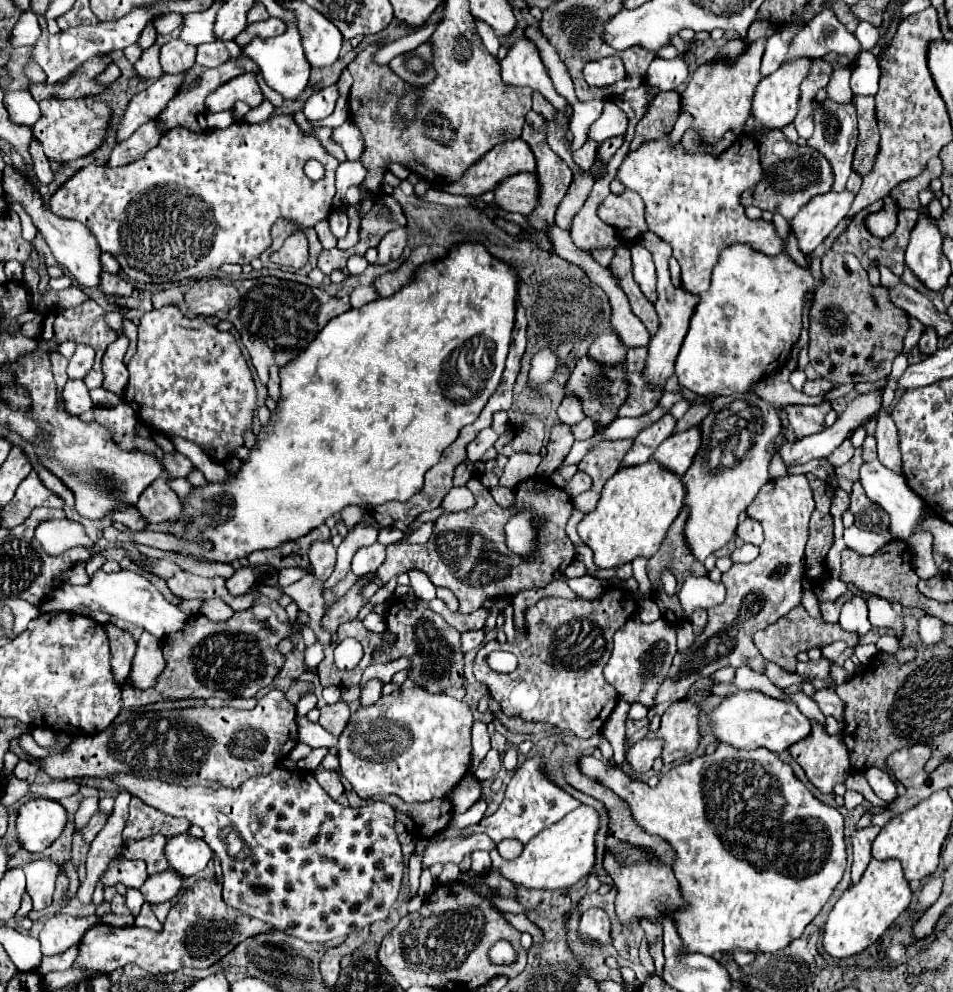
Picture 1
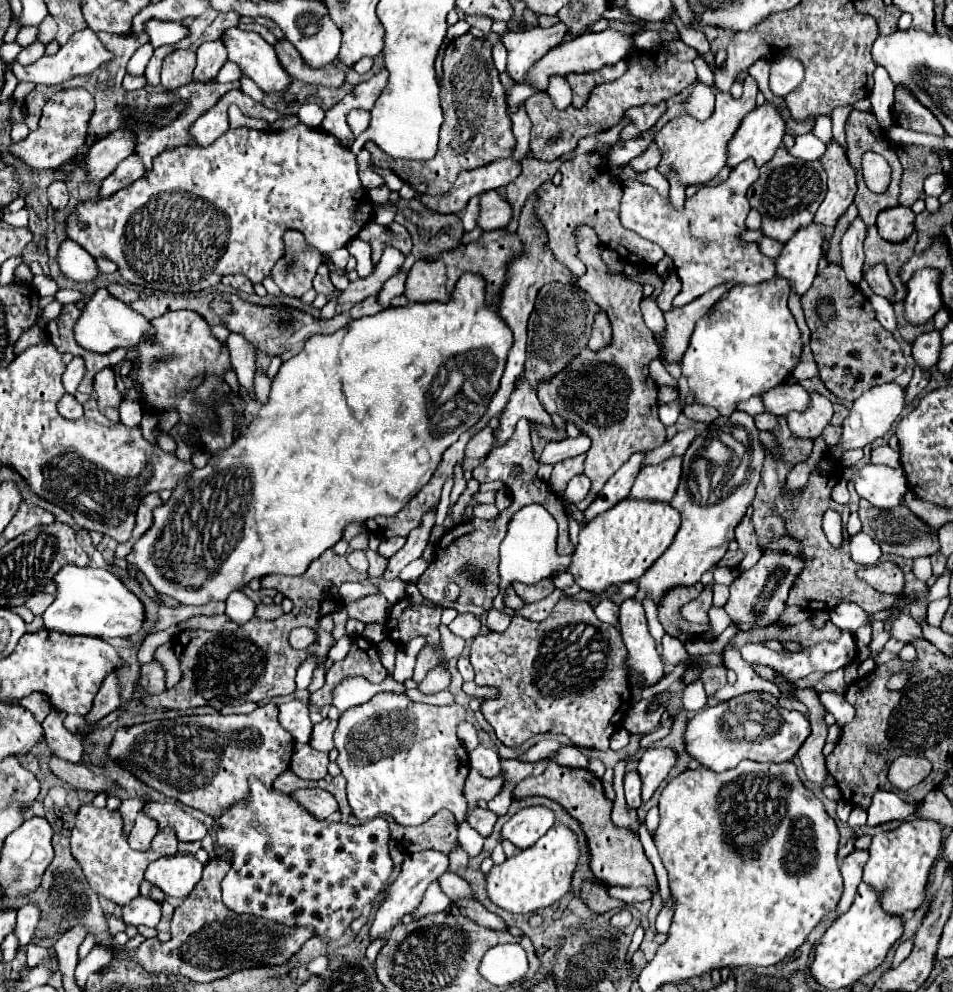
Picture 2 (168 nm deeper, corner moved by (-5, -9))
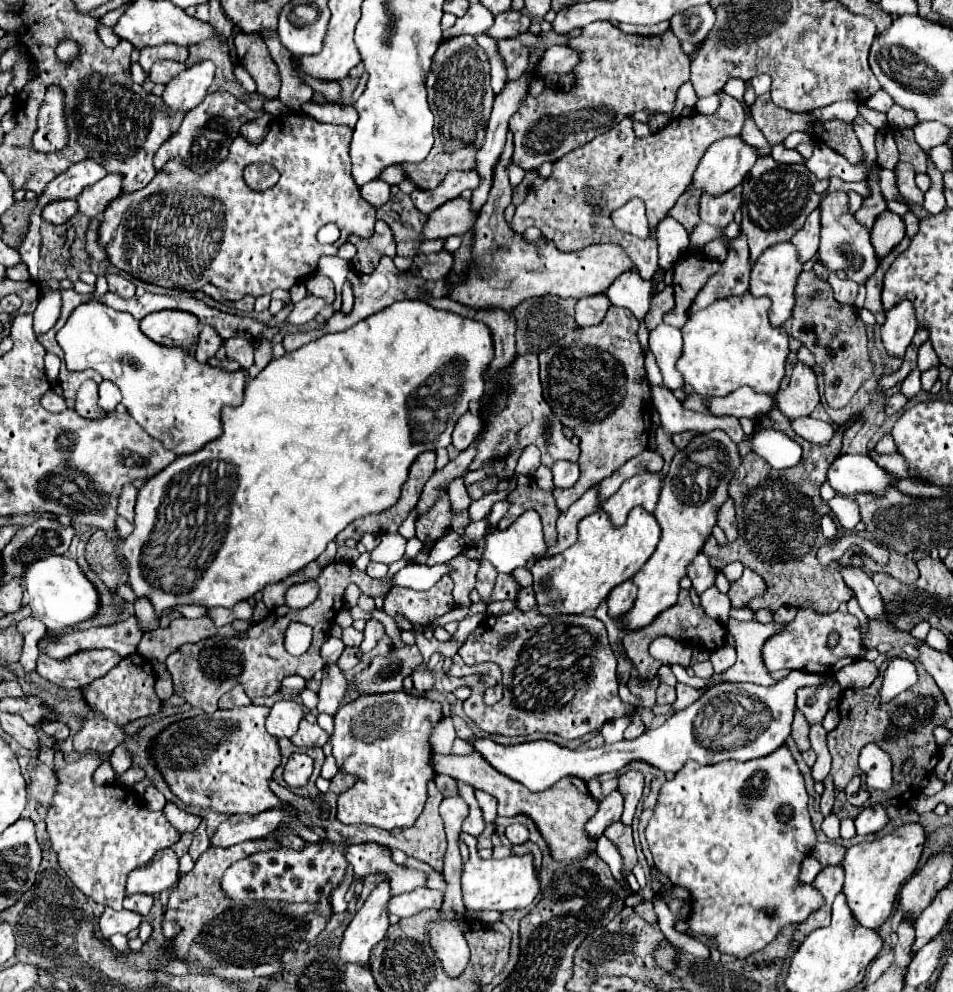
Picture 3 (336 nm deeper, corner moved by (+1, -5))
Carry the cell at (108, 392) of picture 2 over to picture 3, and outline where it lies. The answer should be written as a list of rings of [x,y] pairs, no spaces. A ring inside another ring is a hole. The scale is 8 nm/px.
[[[85,380],[77,392],[75,398],[75,410],[77,414],[85,418],[103,418],[105,412],[97,406],[97,382]]]

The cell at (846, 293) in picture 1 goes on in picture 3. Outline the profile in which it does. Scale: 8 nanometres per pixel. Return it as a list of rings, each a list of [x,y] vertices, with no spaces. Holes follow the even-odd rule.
[[[813,270],[803,272],[799,276],[795,298],[797,302],[793,308],[791,336],[801,340],[803,346],[807,346],[815,356],[817,366],[823,368],[827,404],[831,408],[843,408],[861,388],[861,384],[873,376],[865,322],[861,320],[859,310],[855,306],[837,302],[831,284],[821,280]]]

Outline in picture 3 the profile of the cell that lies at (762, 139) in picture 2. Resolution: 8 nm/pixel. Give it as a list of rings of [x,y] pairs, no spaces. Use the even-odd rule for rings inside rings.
[[[727,136],[709,146],[701,158],[693,184],[707,194],[721,194],[743,182],[745,174],[753,168],[759,154],[741,136]]]

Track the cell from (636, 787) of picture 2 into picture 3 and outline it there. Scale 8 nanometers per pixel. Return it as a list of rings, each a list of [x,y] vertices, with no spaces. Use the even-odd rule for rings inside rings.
[[[613,790],[609,796],[603,798],[597,814],[587,822],[585,832],[593,838],[599,838],[607,826],[611,826],[621,818],[621,814],[623,814],[623,796],[619,790]]]

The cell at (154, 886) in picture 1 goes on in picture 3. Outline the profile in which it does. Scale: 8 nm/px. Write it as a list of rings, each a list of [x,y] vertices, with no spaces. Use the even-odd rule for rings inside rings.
[[[105,908],[101,920],[99,920],[99,928],[101,934],[105,938],[113,936],[113,934],[129,934],[131,930],[135,930],[141,924],[141,914],[133,912],[133,910],[113,910],[113,908]]]

